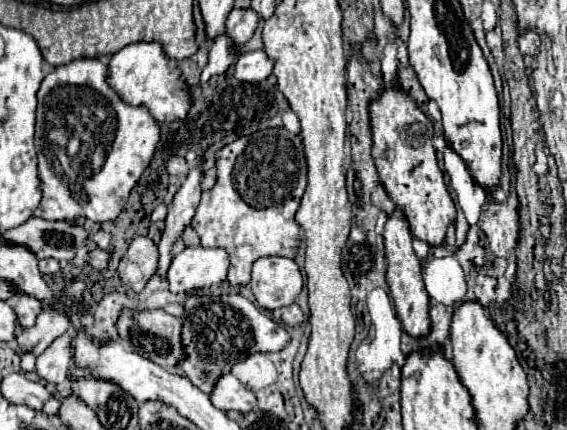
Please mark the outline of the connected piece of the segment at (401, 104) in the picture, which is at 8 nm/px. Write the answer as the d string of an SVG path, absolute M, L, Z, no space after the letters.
M384 89L380 93L380 99L376 103L372 103L372 107L370 107L370 131L372 131L372 141L374 141L372 157L376 163L380 181L384 185L384 189L388 191L390 199L404 213L412 235L432 247L444 245L446 231L456 221L456 207L454 207L454 201L444 183L442 169L438 167L436 149L432 147L432 121L418 109L418 105L408 97L408 93L404 93L402 89L398 89L398 91Z

